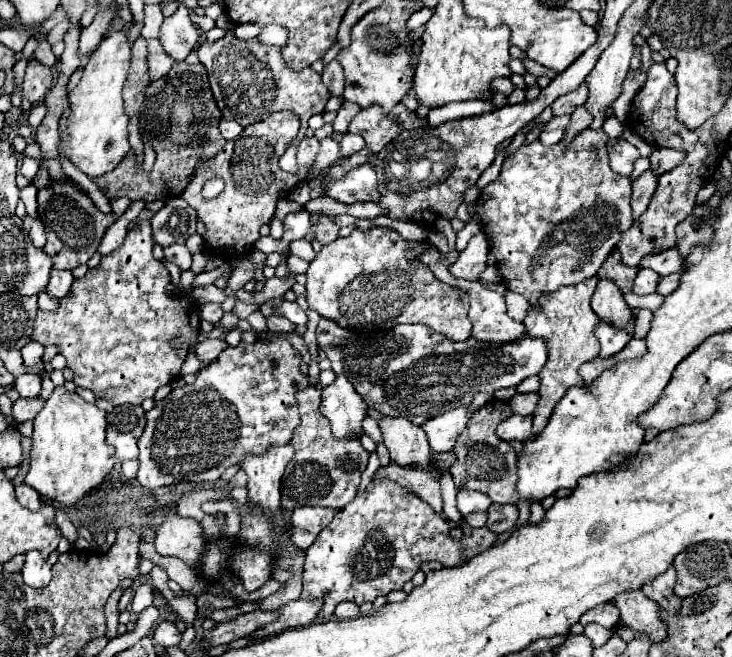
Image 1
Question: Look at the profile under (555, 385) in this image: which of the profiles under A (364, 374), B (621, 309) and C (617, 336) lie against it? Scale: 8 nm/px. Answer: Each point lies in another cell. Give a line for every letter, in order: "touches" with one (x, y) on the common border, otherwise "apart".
A: touches (547, 349)
B: touches (590, 302)
C: touches (597, 338)

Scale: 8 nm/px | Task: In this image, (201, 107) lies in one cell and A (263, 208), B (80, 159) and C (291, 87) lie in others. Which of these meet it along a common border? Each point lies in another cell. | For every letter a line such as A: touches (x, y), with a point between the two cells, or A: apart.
A: touches (214, 155)
B: touches (115, 168)
C: touches (211, 90)

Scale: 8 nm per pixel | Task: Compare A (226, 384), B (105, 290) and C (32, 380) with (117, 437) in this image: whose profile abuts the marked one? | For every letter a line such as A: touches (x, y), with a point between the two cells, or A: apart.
A: touches (140, 435)
B: touches (128, 404)
C: apart

